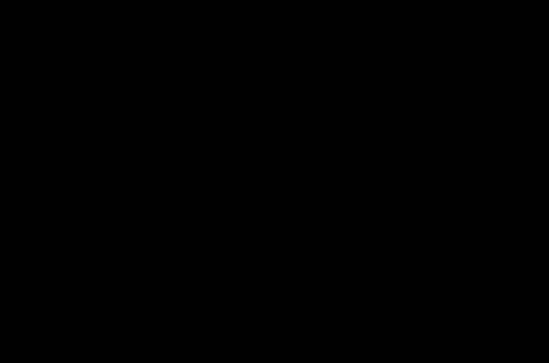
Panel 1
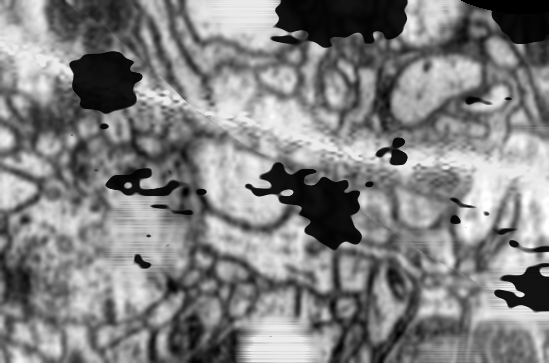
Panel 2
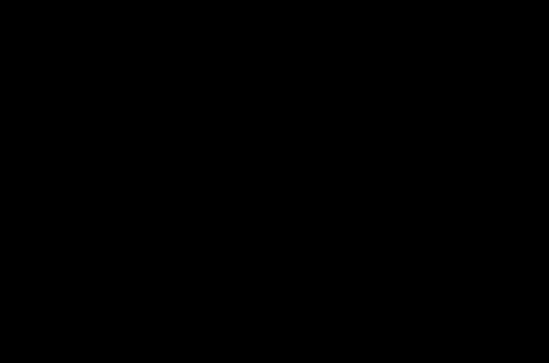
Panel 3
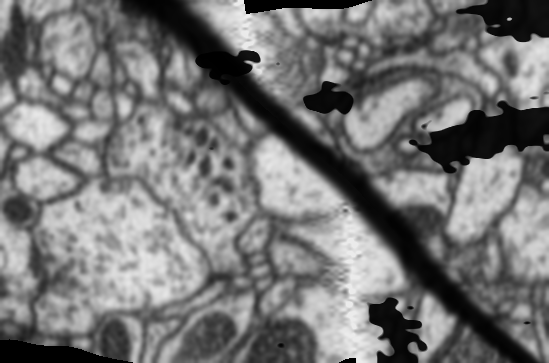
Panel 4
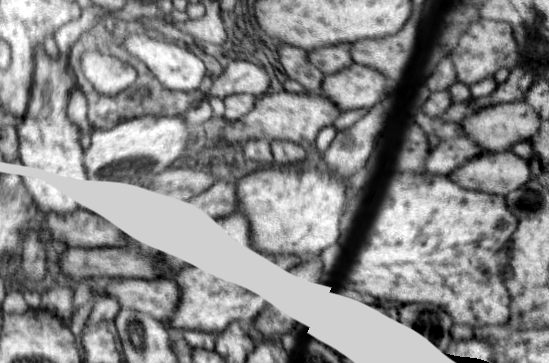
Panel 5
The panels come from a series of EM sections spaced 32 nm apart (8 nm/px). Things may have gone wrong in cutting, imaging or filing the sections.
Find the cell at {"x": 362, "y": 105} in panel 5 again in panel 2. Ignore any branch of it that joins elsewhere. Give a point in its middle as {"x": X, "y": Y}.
{"x": 231, "y": 90}

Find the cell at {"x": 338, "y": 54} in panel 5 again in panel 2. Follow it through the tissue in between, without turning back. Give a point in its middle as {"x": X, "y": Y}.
{"x": 284, "y": 79}

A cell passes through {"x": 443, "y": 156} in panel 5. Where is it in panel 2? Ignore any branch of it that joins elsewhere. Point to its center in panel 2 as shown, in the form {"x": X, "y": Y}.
{"x": 25, "y": 162}

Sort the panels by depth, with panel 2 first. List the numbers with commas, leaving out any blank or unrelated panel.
2, 4, 5

